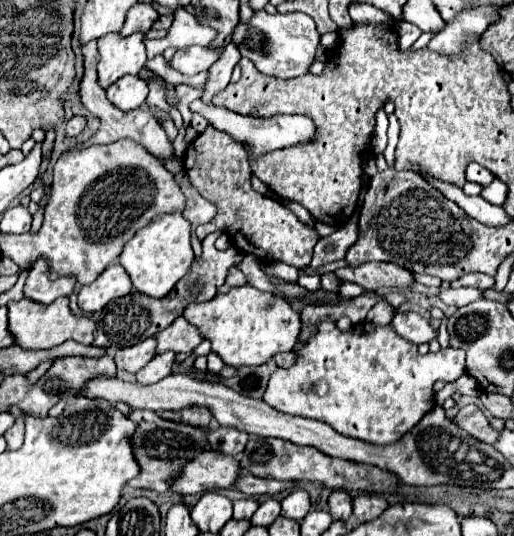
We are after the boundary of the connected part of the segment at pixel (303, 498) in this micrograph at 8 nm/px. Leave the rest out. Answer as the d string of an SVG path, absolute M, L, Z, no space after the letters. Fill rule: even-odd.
M296 488L282 500L282 516L292 518L292 520L302 520L310 512L310 498L306 490Z

